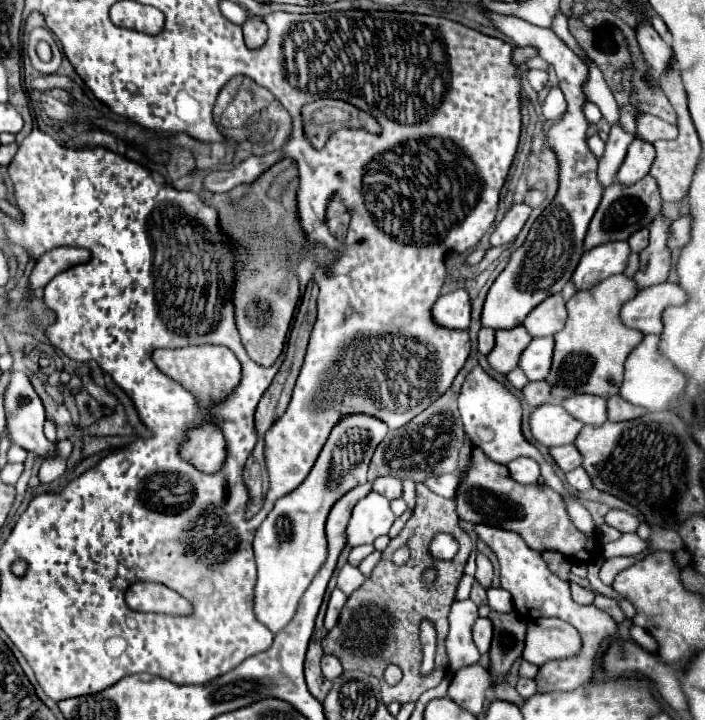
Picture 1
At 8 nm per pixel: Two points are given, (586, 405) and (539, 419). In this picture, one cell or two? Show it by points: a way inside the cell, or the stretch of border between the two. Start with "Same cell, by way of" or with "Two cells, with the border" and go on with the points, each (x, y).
Two cells, with the border (561, 403), (564, 410), (570, 416), (580, 420), (585, 425)

